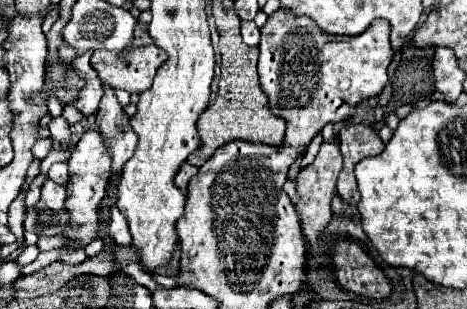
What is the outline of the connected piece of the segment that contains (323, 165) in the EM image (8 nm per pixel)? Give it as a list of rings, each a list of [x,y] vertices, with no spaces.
[[[337,142],[323,144],[315,162],[311,166],[307,166],[305,170],[301,170],[295,180],[299,196],[301,196],[301,200],[295,208],[301,216],[301,230],[305,234],[307,246],[313,246],[319,240],[319,234],[325,230],[327,222],[331,220],[331,198],[335,194],[335,184],[337,184],[337,176],[341,172],[341,166],[343,166],[343,156],[339,152],[339,144]]]

